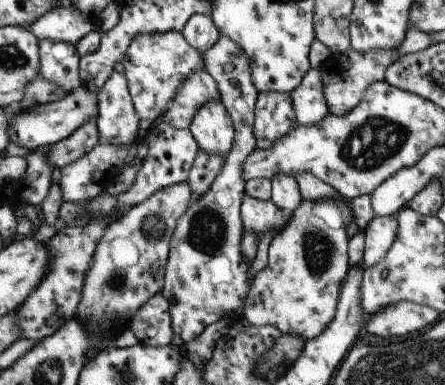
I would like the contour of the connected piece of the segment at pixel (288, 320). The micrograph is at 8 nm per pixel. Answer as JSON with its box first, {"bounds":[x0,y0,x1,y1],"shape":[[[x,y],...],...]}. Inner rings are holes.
{"bounds":[240,199,353,341],"shape":[[[318,199],[300,201],[290,221],[278,231],[267,248],[267,265],[254,275],[240,316],[250,327],[276,327],[304,341],[317,337],[334,317],[342,280],[349,269],[346,225],[353,220],[348,201]]]}

